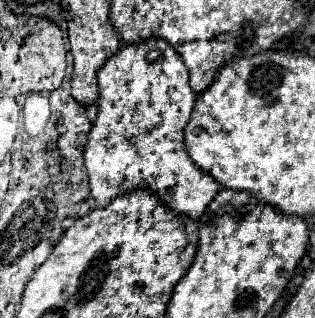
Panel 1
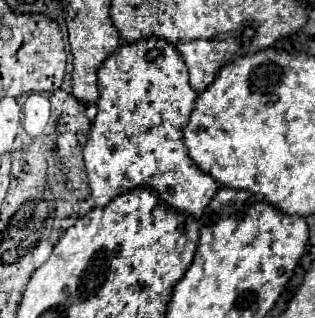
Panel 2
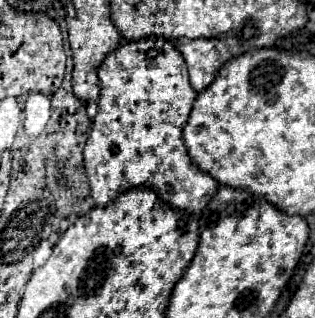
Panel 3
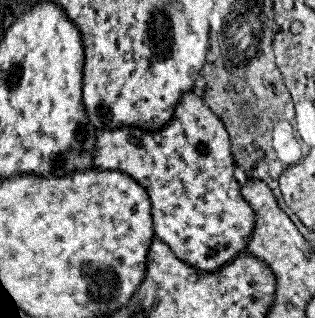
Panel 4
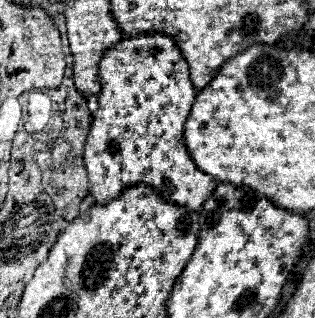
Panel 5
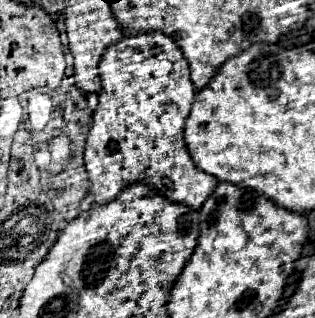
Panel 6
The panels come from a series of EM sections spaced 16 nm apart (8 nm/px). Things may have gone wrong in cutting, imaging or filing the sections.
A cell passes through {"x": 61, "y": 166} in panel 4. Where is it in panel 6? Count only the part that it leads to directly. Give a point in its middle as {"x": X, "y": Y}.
{"x": 247, "y": 246}

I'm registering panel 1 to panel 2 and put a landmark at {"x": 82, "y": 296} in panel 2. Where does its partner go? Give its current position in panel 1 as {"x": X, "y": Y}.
{"x": 82, "y": 296}

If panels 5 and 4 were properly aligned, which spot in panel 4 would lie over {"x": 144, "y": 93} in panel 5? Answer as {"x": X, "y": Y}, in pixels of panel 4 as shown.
{"x": 200, "y": 211}

